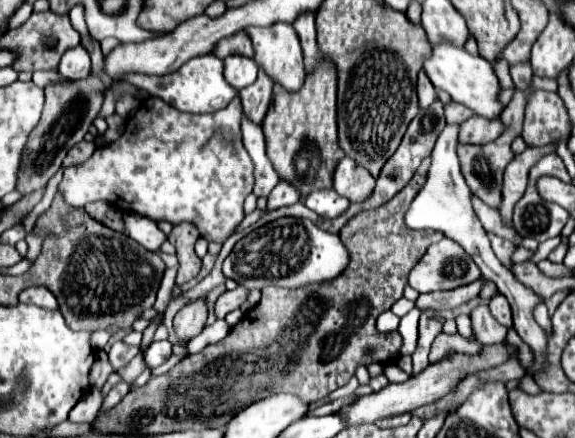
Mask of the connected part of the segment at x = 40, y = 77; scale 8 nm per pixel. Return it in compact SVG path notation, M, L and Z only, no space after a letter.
M35 71L33 73L33 83L39 87L45 87L47 83L57 83L57 79L65 79L65 77L61 77L57 71Z

